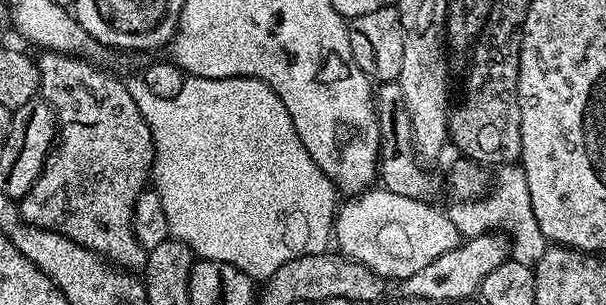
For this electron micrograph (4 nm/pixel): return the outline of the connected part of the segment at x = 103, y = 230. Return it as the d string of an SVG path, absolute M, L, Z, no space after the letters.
M41 51L39 55L35 57L40 71L39 95L48 101L56 113L59 128L50 149L51 154L44 163L43 174L18 202L20 216L36 228L61 232L66 238L103 256L121 270L133 274L143 273L148 261L148 249L142 247L132 229L132 215L136 199L149 183L156 157L150 126L146 126L146 118L142 118L138 106L134 106L134 98L130 98L127 83L123 79L115 80L102 69L96 68L100 66L91 60L67 56L61 52Z

